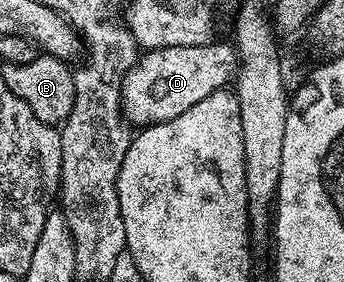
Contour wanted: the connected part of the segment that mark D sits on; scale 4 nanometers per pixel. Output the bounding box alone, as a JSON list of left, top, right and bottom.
[120,43,240,126]

